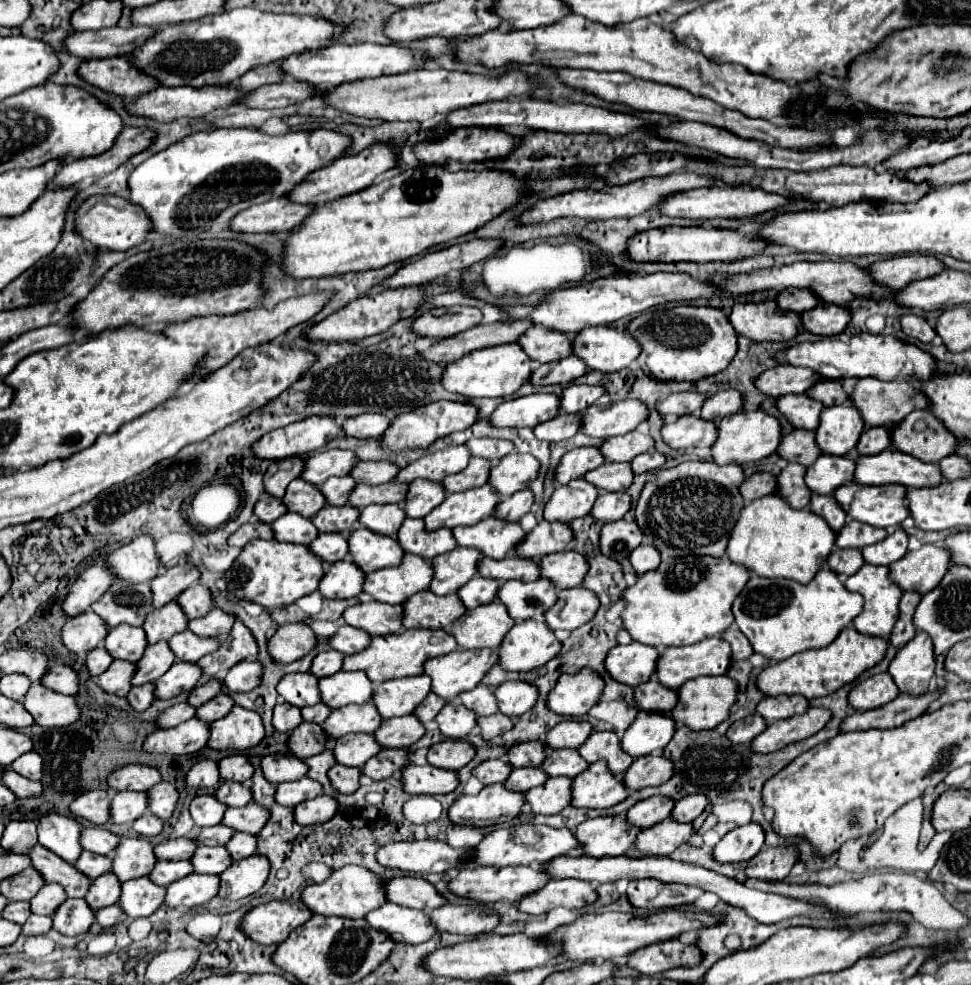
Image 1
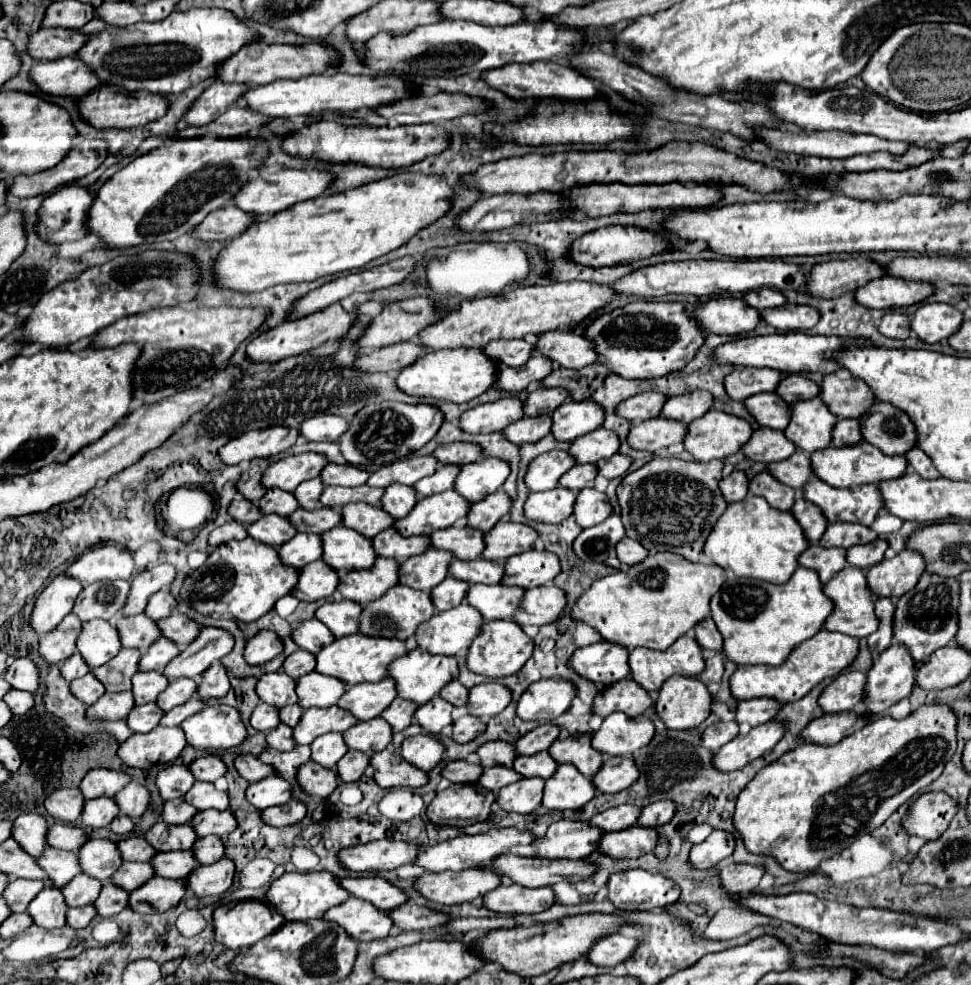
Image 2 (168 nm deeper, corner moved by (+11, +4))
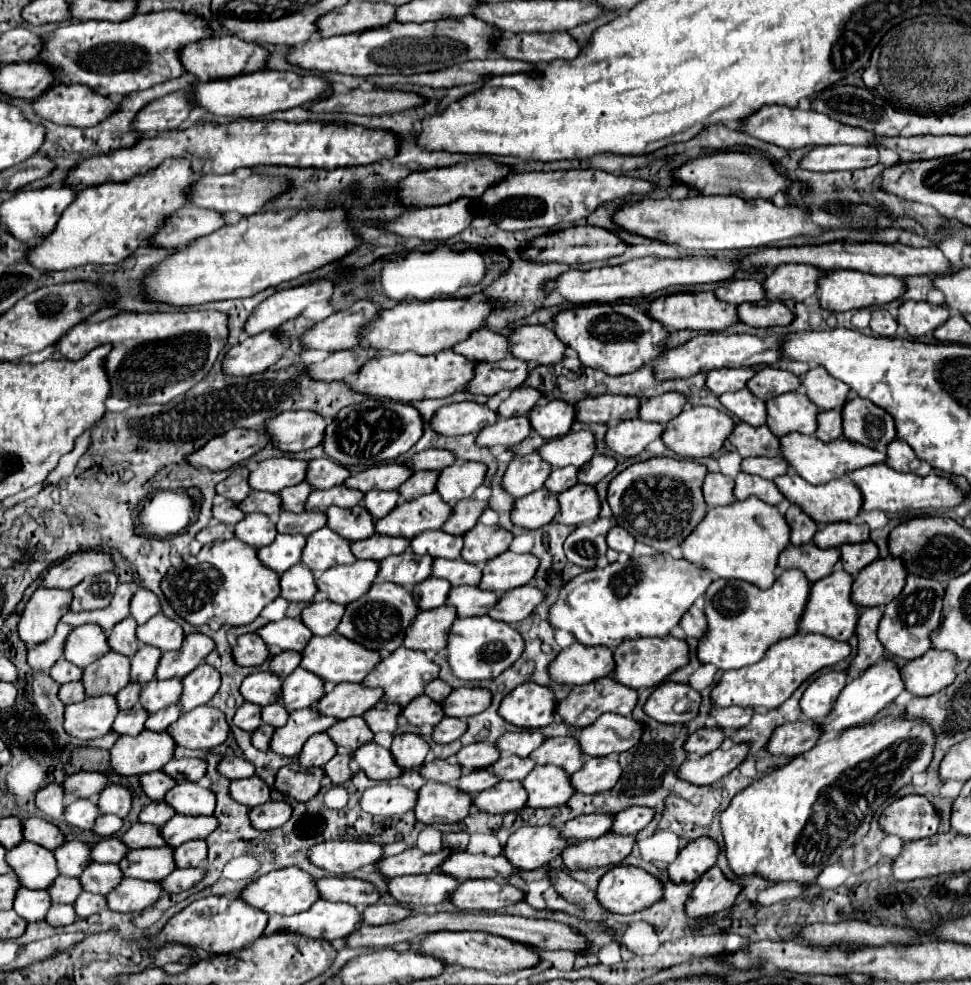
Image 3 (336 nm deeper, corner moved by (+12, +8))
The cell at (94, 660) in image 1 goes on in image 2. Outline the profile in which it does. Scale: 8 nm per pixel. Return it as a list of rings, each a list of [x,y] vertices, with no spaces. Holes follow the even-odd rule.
[[[75,653],[75,655],[69,657],[69,659],[65,659],[65,663],[63,663],[63,667],[61,667],[61,677],[63,677],[65,681],[79,679],[79,677],[83,677],[83,675],[87,675],[87,673],[89,673],[89,667],[85,665],[83,657],[79,657],[79,653]]]

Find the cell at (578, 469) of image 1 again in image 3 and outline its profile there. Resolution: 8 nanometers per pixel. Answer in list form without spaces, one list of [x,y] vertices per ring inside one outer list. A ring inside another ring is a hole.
[[[538,453],[516,457],[504,473],[502,487],[510,495],[520,499],[536,489],[542,489],[544,481],[548,479],[550,473],[552,473],[552,467],[544,465],[544,461],[540,461]]]

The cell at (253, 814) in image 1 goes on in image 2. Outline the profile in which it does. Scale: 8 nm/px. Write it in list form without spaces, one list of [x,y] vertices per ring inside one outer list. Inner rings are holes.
[[[199,811],[191,819],[191,827],[197,837],[207,837],[207,835],[217,835],[217,837],[227,837],[235,829],[233,815],[229,811]]]

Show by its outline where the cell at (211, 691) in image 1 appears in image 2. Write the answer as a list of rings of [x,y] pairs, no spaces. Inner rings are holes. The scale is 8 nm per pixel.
[[[173,679],[169,681],[167,689],[163,693],[159,693],[157,697],[157,705],[163,709],[163,711],[169,711],[173,709],[175,705],[181,705],[185,701],[189,701],[197,691],[197,683],[193,679]]]

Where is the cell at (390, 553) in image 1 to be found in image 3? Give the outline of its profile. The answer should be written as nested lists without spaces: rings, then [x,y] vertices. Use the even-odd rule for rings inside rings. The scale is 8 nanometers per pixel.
[[[324,527],[316,533],[308,535],[302,563],[308,565],[314,573],[324,573],[326,569],[338,565],[352,565],[356,561],[350,541],[346,537],[340,537],[338,533],[332,533],[332,529]]]

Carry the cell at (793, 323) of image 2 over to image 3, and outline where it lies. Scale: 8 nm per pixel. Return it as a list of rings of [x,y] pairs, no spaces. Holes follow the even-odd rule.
[[[758,301],[752,305],[740,305],[738,317],[752,327],[784,327],[792,323],[792,311],[782,301]]]

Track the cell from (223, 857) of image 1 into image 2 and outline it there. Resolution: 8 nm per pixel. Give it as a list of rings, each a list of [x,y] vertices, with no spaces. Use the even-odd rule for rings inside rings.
[[[155,853],[149,861],[155,875],[167,879],[185,879],[197,865],[193,853]]]

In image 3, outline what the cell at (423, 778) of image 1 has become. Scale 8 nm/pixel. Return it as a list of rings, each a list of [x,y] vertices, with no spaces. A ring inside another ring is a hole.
[[[374,741],[356,749],[352,753],[352,757],[354,757],[354,761],[358,761],[362,771],[374,781],[388,781],[388,779],[396,779],[402,775],[402,769],[396,765],[392,753],[380,745],[376,745]]]

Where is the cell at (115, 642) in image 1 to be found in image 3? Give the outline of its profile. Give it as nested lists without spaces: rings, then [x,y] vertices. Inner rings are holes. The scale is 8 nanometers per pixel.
[[[80,625],[76,627],[66,641],[64,657],[80,665],[82,669],[96,659],[100,659],[104,653],[110,653],[108,649],[108,633],[100,629],[100,625]]]

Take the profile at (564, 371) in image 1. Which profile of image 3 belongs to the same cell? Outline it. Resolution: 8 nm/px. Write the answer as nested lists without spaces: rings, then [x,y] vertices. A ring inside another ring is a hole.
[[[506,357],[498,363],[476,363],[476,375],[468,383],[468,391],[476,395],[496,395],[502,389],[516,389],[530,377],[526,361]]]

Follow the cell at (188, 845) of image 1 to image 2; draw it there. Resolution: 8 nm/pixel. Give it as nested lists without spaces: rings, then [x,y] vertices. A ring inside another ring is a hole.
[[[141,837],[123,839],[117,843],[117,849],[119,849],[123,861],[149,861],[149,857],[153,857],[153,853],[157,853],[155,849],[149,849],[149,845],[145,845],[145,839],[141,839]]]

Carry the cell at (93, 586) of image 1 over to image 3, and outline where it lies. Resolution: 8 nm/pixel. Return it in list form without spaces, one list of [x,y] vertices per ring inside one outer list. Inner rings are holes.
[[[38,587],[18,623],[18,635],[28,645],[46,641],[56,631],[58,621],[70,611],[72,591],[70,589],[48,589]]]

